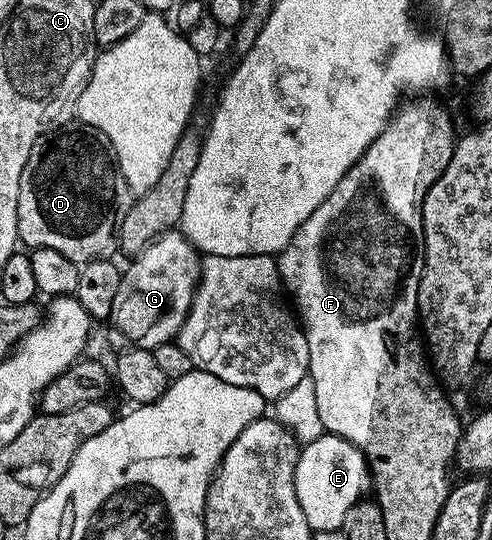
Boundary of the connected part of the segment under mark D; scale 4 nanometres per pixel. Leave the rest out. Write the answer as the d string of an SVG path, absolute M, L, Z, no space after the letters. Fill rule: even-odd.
M77 122L41 136L29 151L27 166L19 182L18 241L29 250L59 250L63 258L71 258L71 262L79 266L112 257L112 252L118 251L117 235L123 226L123 218L127 218L127 210L135 199L130 181L125 181L121 172L124 172L122 165L117 163L109 139L97 128Z

